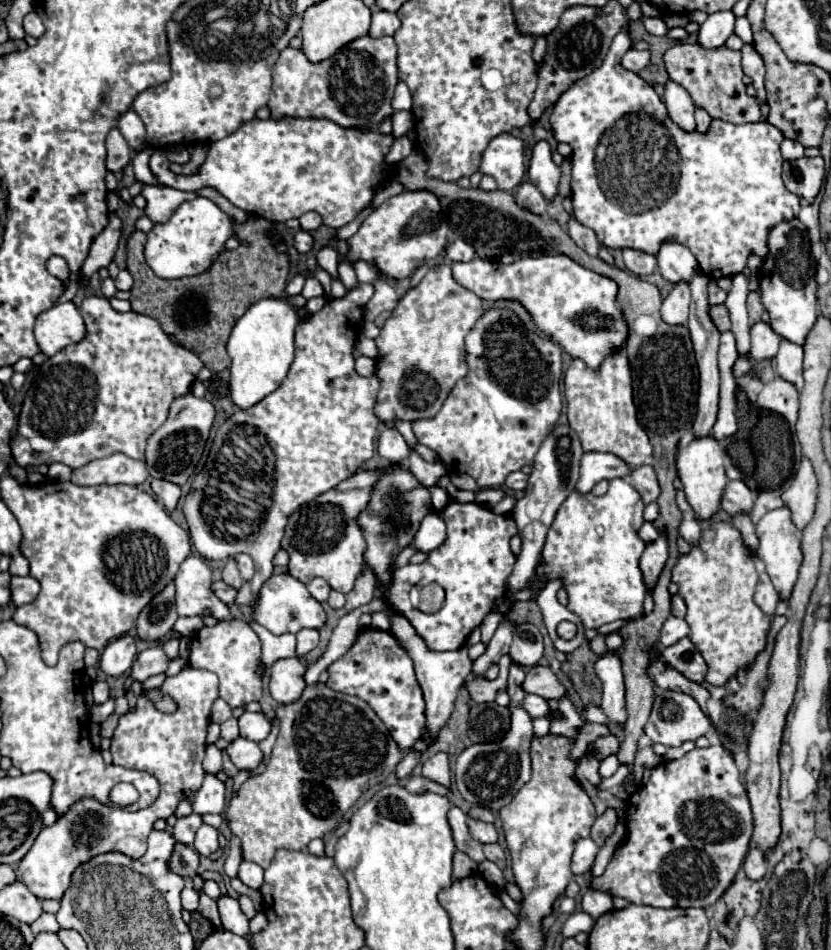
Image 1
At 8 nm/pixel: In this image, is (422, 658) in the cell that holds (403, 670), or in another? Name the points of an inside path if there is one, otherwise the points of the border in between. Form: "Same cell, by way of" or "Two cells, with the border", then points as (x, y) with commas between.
Two cells, with the border (390, 631), (403, 644), (407, 649), (408, 655), (411, 657), (426, 704), (425, 733), (415, 742), (412, 750)

